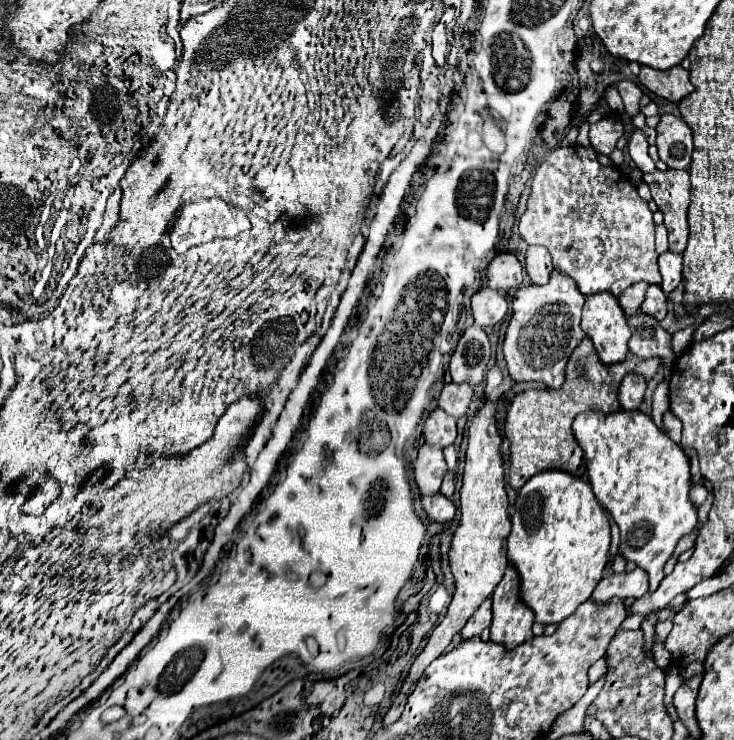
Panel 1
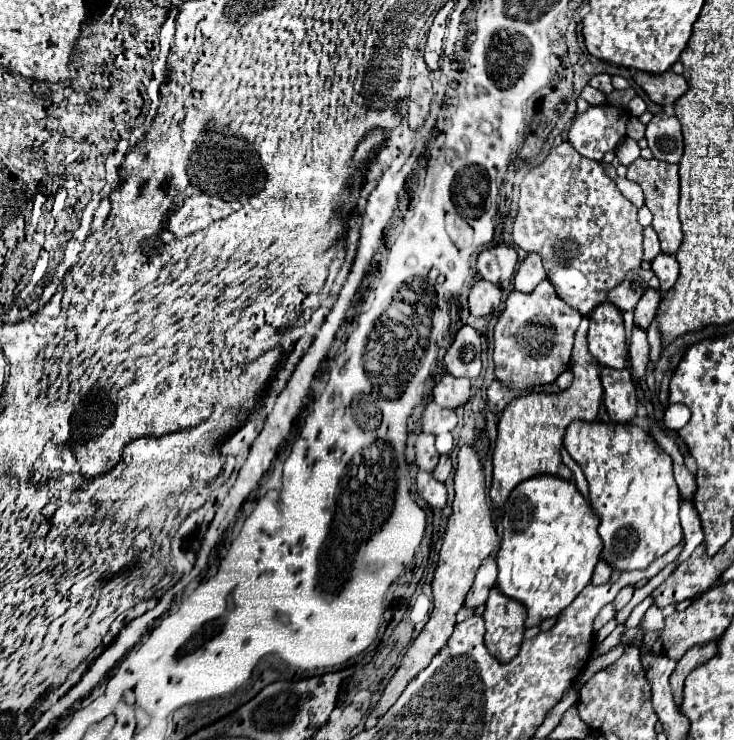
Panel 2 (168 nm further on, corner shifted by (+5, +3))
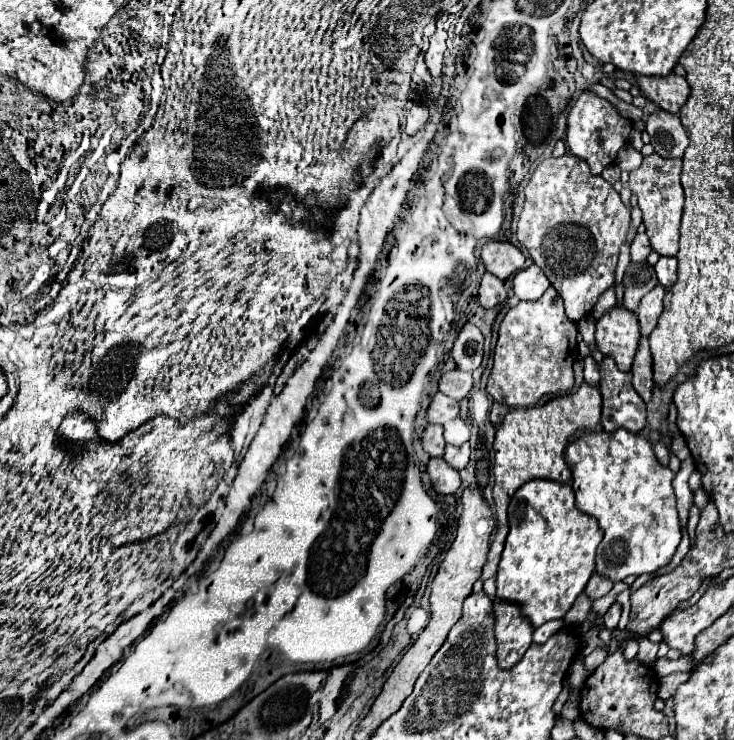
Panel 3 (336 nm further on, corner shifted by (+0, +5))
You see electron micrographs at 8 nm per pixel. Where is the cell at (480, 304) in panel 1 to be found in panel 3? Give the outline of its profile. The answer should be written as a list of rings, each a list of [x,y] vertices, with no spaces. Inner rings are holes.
[[[484,273],[482,281],[480,281],[480,289],[478,289],[478,301],[484,309],[490,309],[490,307],[496,307],[500,303],[506,301],[506,295],[508,295],[508,289],[506,285],[494,277],[492,273]]]

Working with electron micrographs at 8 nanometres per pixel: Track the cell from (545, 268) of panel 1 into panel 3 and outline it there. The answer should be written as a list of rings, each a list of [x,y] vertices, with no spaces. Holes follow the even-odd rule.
[[[534,263],[528,269],[518,271],[512,281],[512,291],[522,301],[534,301],[534,299],[542,297],[548,287],[550,287],[550,283],[548,283],[546,275]]]

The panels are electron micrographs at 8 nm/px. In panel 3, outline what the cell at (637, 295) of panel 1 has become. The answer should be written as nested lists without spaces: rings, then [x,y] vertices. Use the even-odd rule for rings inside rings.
[[[646,261],[642,263],[630,263],[624,273],[624,299],[622,307],[628,311],[636,311],[640,299],[658,285],[654,267]]]

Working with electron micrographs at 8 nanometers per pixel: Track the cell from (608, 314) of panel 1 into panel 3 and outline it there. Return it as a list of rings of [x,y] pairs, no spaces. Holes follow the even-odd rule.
[[[620,305],[596,323],[596,347],[616,361],[622,371],[630,371],[640,341],[638,319]]]

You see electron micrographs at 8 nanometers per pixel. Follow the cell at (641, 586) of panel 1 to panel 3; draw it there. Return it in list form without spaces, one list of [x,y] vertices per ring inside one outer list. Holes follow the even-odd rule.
[[[614,603],[614,605],[606,611],[606,615],[602,617],[602,619],[604,619],[604,627],[606,627],[606,629],[610,629],[610,631],[614,631],[614,629],[618,627],[620,613],[622,613],[622,607],[620,607],[618,603]]]

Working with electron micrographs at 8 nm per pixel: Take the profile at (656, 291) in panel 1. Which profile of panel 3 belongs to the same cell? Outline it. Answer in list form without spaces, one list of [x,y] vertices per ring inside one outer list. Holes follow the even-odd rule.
[[[656,285],[652,291],[648,291],[642,297],[642,301],[640,301],[638,309],[636,309],[636,317],[640,321],[640,329],[642,329],[644,337],[648,337],[648,333],[656,327],[656,321],[658,321],[658,317],[662,313],[664,293],[666,291],[662,289],[662,285]]]

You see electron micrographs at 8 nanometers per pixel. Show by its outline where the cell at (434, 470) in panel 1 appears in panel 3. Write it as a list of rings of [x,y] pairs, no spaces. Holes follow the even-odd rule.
[[[428,425],[422,433],[422,447],[430,457],[442,457],[444,455],[444,429],[442,425]]]

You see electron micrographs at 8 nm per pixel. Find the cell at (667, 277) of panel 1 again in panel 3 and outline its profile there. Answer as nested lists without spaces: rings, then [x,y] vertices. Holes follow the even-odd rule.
[[[660,257],[660,261],[654,265],[656,269],[656,275],[658,275],[658,281],[662,287],[670,289],[670,285],[674,285],[674,279],[676,279],[676,257]]]

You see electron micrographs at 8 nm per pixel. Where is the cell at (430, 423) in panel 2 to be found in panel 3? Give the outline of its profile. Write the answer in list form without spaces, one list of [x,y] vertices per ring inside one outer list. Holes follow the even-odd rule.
[[[438,391],[432,397],[432,403],[428,407],[428,421],[444,425],[446,421],[454,419],[456,415],[458,415],[458,403],[452,397],[448,397],[448,395],[444,395],[444,393]]]

